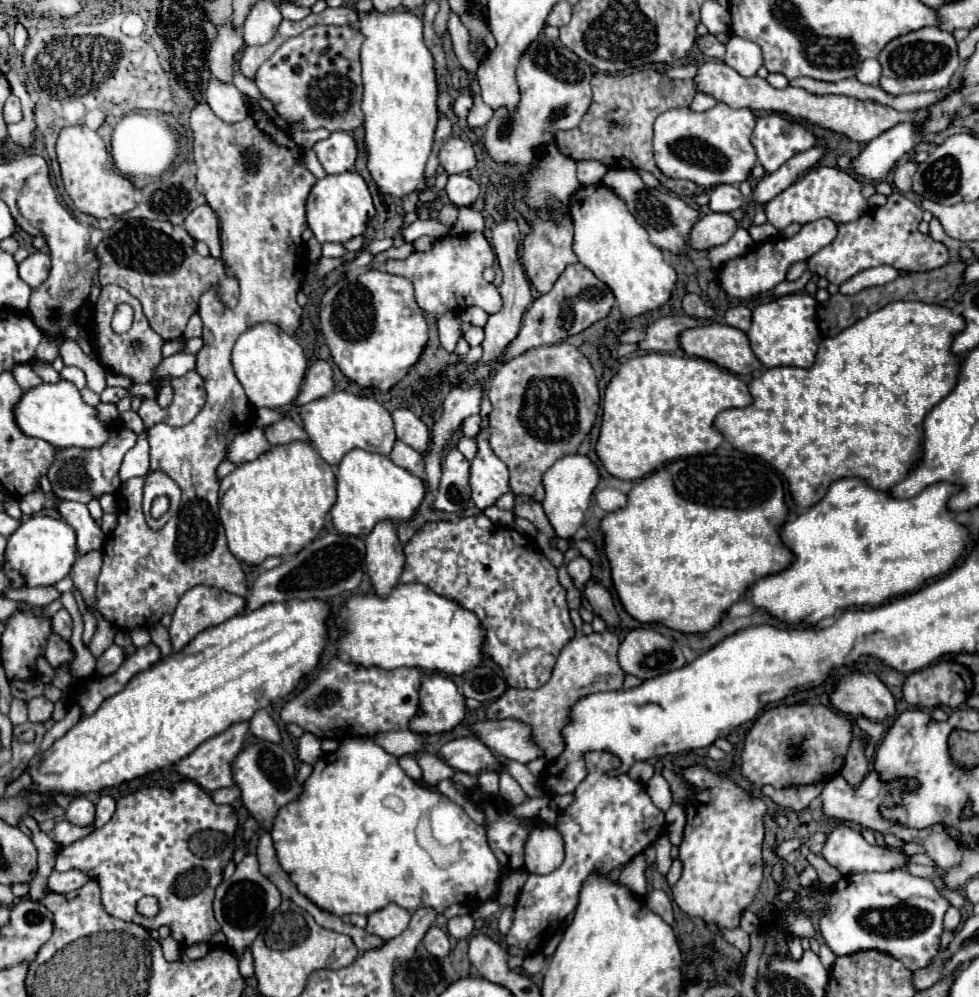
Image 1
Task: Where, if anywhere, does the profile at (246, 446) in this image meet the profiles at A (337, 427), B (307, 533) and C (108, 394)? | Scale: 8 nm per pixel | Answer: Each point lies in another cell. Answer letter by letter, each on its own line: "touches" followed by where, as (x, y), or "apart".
A: apart
B: touches (254, 458)
C: apart

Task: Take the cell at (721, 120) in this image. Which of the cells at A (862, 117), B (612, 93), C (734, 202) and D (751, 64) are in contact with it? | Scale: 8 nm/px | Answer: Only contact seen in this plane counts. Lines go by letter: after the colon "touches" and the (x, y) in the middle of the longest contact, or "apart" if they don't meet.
A: touches (737, 108)
B: touches (652, 150)
C: touches (723, 183)
D: apart

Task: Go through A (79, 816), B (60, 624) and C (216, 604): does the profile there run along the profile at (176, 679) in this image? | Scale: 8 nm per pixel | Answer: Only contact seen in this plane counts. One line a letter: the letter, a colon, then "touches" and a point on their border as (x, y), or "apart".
A: touches (81, 795)
B: apart
C: touches (209, 627)

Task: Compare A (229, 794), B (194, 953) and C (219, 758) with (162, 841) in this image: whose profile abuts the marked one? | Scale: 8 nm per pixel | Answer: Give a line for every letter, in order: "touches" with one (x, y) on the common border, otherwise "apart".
A: touches (218, 803)
B: touches (195, 944)
C: touches (196, 783)

